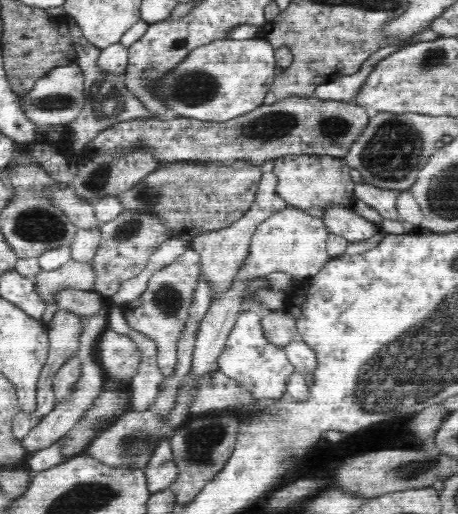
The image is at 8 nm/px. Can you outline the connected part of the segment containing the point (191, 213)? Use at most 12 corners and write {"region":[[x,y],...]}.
{"region":[[246,160],[174,162],[116,197],[191,242],[239,220],[261,177]]}

